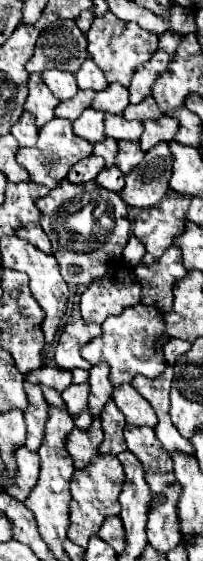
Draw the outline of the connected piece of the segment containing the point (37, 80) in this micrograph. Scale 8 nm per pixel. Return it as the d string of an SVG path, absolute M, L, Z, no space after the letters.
M33 73L29 77L29 85L27 87L29 87L29 97L25 101L25 111L35 115L37 127L43 127L49 119L55 117L53 109L57 107L59 99L53 97L49 87L41 81L41 77L37 73Z

